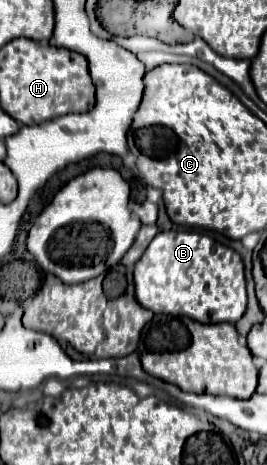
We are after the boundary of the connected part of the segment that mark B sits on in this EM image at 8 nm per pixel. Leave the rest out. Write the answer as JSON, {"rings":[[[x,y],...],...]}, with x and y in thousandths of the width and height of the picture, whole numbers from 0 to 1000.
{"rings":[[[592,499],[502,572],[509,645],[584,675],[689,675],[734,692],[891,692],[921,671],[914,568],[869,533],[734,499]]]}

